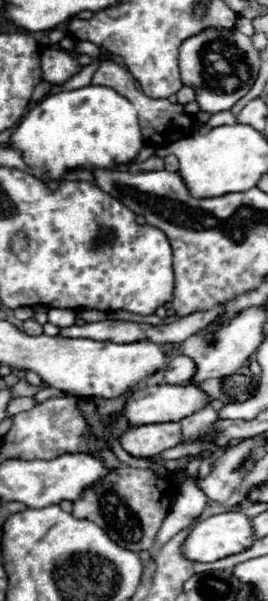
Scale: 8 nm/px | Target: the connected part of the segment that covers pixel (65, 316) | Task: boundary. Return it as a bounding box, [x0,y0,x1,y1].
[49,309,75,325]

